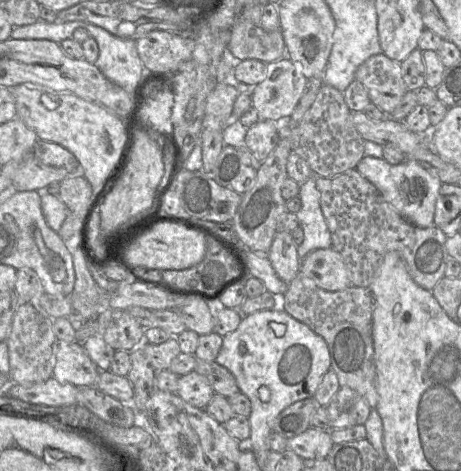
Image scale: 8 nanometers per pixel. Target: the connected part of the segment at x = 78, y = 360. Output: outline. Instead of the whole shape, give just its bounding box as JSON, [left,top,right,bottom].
[53,342,99,388]

